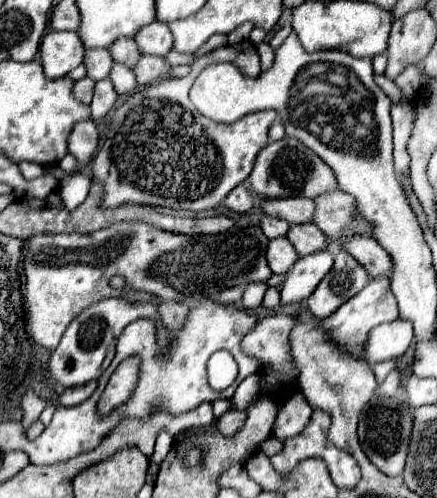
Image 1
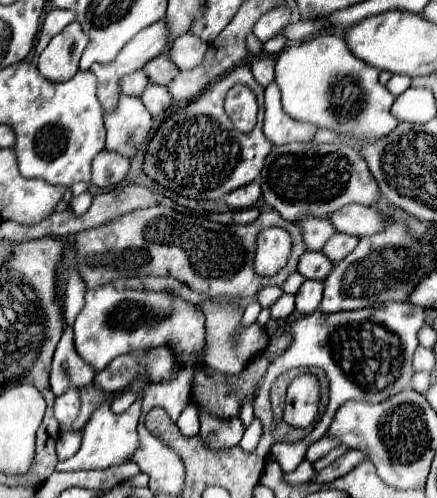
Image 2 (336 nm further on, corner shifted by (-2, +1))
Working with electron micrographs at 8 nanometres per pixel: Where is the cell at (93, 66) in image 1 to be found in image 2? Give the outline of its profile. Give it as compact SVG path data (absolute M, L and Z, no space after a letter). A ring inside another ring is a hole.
M137 70L135 74L129 74L127 78L123 78L121 82L121 92L125 96L141 96L143 90L149 86L149 78L143 70Z

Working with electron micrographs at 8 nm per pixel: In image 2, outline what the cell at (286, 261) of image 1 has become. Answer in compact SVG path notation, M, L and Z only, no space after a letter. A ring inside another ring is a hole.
M305 252L299 260L299 272L309 280L325 280L333 270L333 262L323 252Z

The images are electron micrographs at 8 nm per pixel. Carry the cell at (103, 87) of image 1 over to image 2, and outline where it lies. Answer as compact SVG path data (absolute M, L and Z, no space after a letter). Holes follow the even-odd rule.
M121 96L119 106L111 114L105 114L107 150L125 158L133 158L135 154L145 152L151 126L153 116L143 106L141 98Z

